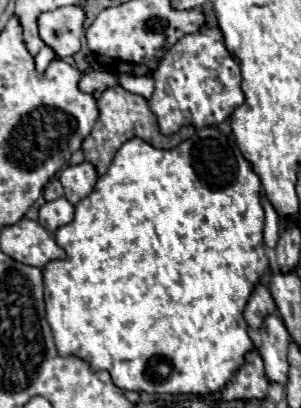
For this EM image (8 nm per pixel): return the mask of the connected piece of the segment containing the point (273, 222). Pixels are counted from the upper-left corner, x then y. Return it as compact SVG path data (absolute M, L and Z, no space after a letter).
M263 196L261 198L263 202L263 208L265 208L265 230L263 230L263 240L265 240L265 246L269 248L275 248L277 240L279 240L279 216L277 212L273 210L271 202Z

